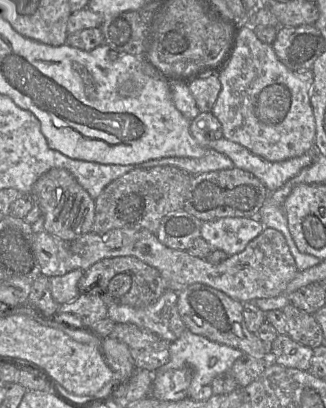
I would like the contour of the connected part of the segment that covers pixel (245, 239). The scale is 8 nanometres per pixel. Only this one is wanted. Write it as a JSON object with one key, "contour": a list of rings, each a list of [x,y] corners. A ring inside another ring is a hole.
{"contour":[[[221,218],[203,222],[201,236],[213,250],[222,250],[233,256],[241,253],[264,229],[258,218]]]}

